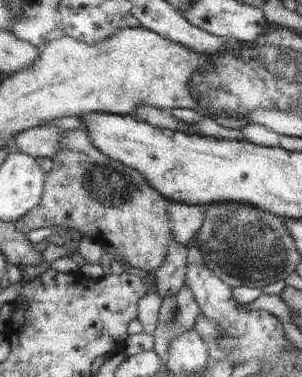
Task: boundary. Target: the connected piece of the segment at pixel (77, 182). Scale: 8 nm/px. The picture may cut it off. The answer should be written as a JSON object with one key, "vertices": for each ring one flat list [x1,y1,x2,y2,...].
{"vertices":[[84,128,66,130,61,135,59,150,51,157,51,161,52,168,46,174,42,201,16,222,18,232,26,235,34,229,46,227,72,228,104,248,114,248,120,259,132,268,152,273,164,264,168,257,170,241,174,239,168,220,168,207,172,201,152,187,142,173,104,155,92,143,88,130]]}

